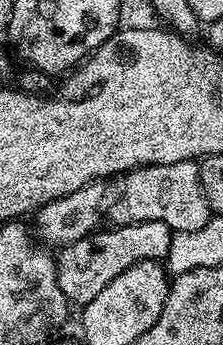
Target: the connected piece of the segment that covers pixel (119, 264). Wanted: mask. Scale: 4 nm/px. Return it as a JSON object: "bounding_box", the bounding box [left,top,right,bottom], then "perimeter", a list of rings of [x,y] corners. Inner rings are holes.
{"bounding_box":[56,222,172,308],"perimeter":[[[133,222],[127,226],[114,226],[109,229],[99,229],[84,240],[76,240],[57,251],[56,280],[66,301],[75,307],[83,308],[88,305],[116,276],[138,261],[165,259],[170,247],[172,231],[162,222]]]}

